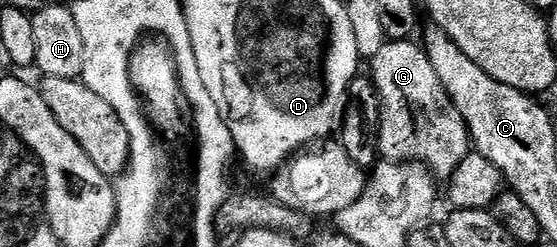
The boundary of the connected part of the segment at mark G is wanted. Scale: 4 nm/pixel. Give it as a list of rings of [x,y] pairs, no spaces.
[[[410,39],[387,40],[386,45],[380,47],[379,53],[369,62],[368,73],[380,99],[378,152],[388,161],[421,163],[433,170],[439,178],[448,179],[456,171],[456,167],[460,167],[464,155],[468,155],[472,151],[470,132],[460,111],[456,111],[456,103],[452,103],[448,91],[444,91],[444,83],[440,83],[425,48],[421,44],[413,45],[414,43]]]

